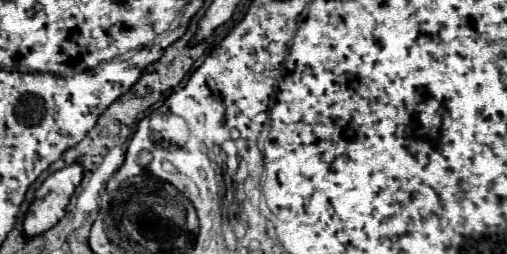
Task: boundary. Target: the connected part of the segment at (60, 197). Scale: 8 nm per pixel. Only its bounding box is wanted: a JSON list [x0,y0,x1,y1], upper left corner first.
[23,162,83,236]

